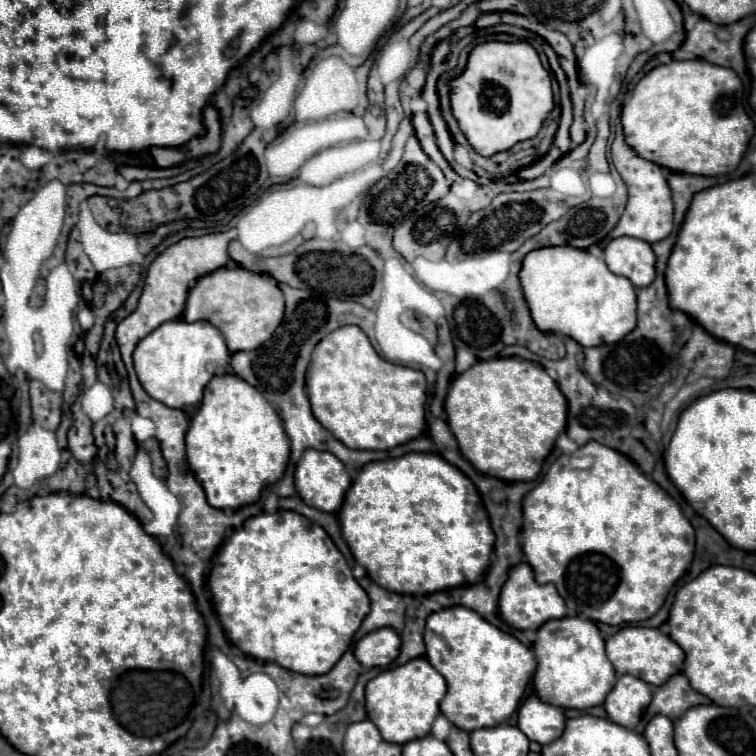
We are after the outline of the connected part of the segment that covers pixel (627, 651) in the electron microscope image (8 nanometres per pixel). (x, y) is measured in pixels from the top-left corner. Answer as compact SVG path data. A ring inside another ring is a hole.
M627 626L607 640L607 658L611 660L617 676L631 674L645 680L651 686L661 686L665 680L669 680L669 676L681 672L685 652L667 634L661 634L657 628Z

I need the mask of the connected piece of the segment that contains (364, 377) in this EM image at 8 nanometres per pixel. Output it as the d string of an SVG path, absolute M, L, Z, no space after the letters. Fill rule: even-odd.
M357 326L337 328L317 344L307 372L307 394L315 418L345 446L389 450L423 434L425 376L421 370L391 364L375 352Z

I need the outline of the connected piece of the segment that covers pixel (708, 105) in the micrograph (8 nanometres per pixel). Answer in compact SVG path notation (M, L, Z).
M701 58L681 62L673 60L645 74L623 104L621 124L625 142L637 152L637 156L653 160L653 164L669 168L673 172L685 172L695 176L721 176L733 172L741 162L753 136L753 122L743 108L743 86L739 76L731 68L715 66Z

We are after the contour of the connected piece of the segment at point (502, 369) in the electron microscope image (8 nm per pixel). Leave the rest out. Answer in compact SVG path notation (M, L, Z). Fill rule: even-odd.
M497 358L489 362L477 362L465 374L453 378L445 400L445 412L449 428L459 442L461 454L479 472L507 482L519 482L537 478L543 460L555 444L555 438L565 430L567 400L557 388L555 380L551 380L539 364L519 358Z

